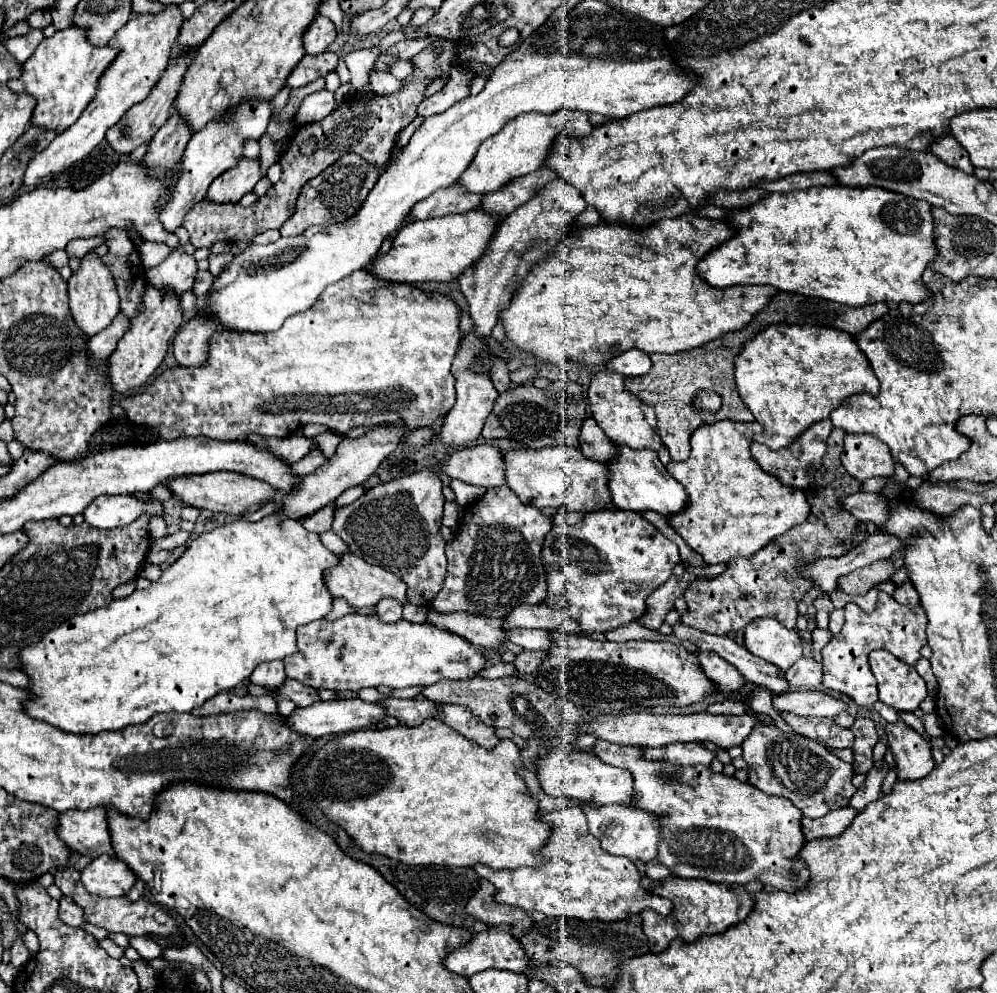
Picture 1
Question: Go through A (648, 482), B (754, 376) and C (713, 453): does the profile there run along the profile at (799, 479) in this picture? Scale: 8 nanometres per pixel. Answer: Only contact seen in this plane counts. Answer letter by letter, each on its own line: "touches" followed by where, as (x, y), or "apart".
A: apart
B: touches (793, 441)
C: touches (771, 473)

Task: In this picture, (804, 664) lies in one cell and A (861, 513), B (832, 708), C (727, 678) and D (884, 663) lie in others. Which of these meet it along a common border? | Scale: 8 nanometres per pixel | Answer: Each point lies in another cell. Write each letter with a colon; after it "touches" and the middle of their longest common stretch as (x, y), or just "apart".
A: apart
B: touches (803, 688)
C: apart
D: apart

